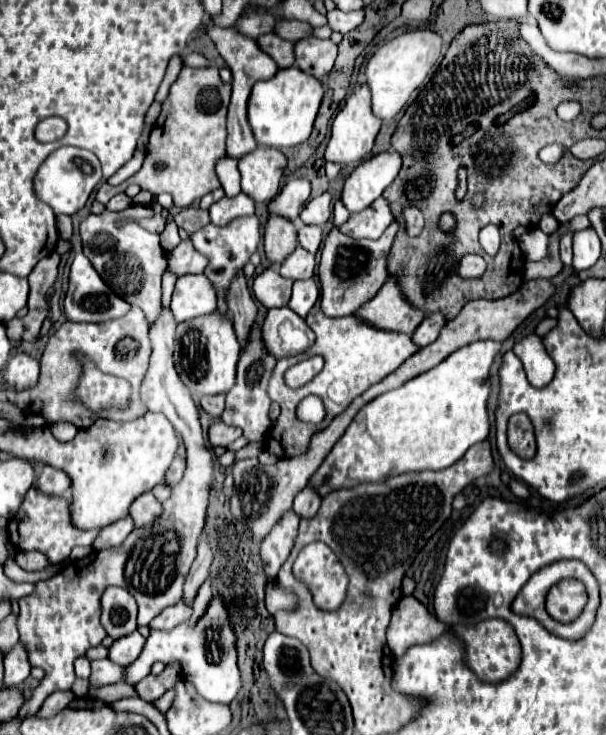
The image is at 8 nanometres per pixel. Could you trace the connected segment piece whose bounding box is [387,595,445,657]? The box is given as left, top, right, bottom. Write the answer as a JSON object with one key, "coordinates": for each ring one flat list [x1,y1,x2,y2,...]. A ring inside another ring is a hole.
{"coordinates":[[405,595,391,615,387,645,395,657,401,657,409,647,429,643,443,631,445,625,439,623,423,603,419,603,413,595]]}

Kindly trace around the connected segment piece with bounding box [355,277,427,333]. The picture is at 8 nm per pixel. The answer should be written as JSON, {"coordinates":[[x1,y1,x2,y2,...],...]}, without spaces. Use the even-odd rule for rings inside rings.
{"coordinates":[[391,277,379,289,375,299,367,301,355,315,375,327,401,333,413,333,415,327,419,327,419,323,427,317,425,311,407,301,395,277]]}

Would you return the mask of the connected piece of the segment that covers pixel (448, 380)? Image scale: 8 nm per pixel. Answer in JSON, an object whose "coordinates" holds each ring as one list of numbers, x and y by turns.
{"coordinates":[[499,341,465,345,431,371,369,401,355,415,309,483,313,483,321,495,327,495,339,487,383,481,407,471,439,471,451,467,471,445,489,435,489,375,499,353]]}

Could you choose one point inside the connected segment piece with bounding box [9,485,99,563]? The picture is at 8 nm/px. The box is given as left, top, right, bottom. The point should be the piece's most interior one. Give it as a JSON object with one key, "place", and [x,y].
{"place":[43,524]}

